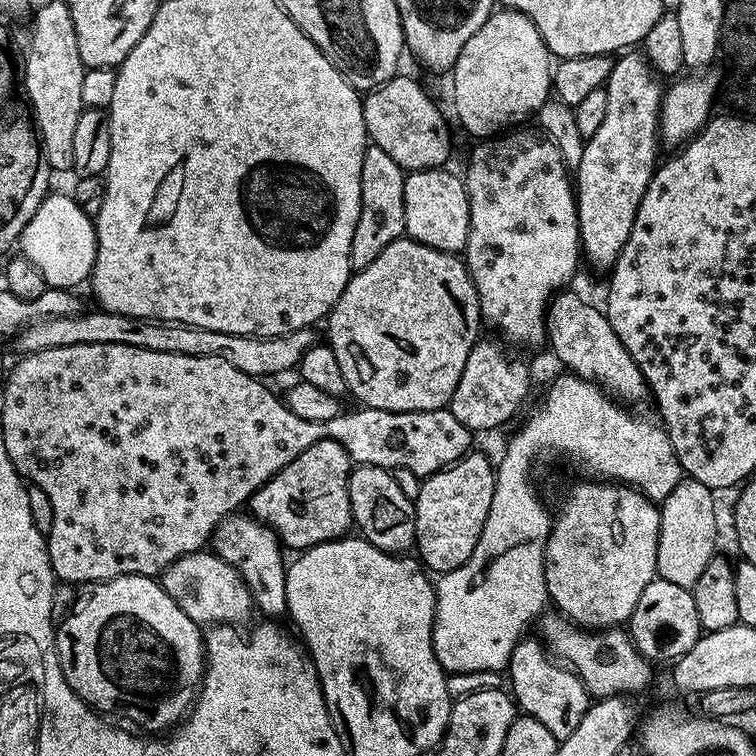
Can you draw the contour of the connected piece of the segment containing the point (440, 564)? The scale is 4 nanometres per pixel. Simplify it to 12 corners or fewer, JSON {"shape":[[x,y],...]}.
{"shape":[[477,450],[427,477],[415,500],[418,560],[458,570],[496,489]]}

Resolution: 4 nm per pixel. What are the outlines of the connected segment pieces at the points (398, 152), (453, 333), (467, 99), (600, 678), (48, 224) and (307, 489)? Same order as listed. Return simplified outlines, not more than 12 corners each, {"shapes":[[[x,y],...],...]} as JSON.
{"shapes":[[[416,80],[363,97],[368,139],[408,172],[447,165],[452,136]],[[390,242],[326,317],[363,407],[448,407],[481,335],[459,255]],[[495,11],[450,76],[463,128],[489,139],[539,113],[552,55]],[[539,617],[539,639],[589,697],[644,692],[653,665],[619,627]],[[49,194],[18,248],[49,288],[76,290],[96,261],[93,217]],[[318,440],[250,497],[289,549],[353,527],[352,459]]]}

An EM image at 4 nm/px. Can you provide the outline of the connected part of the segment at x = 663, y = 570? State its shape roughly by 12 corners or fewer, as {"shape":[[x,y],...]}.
{"shape":[[715,493],[660,504],[657,575],[692,589],[716,554]]}

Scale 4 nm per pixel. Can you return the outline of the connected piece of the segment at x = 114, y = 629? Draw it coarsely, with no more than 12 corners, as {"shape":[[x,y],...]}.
{"shape":[[115,576],[92,604],[104,648],[58,672],[97,712],[148,734],[195,705],[201,625],[151,576]]}

